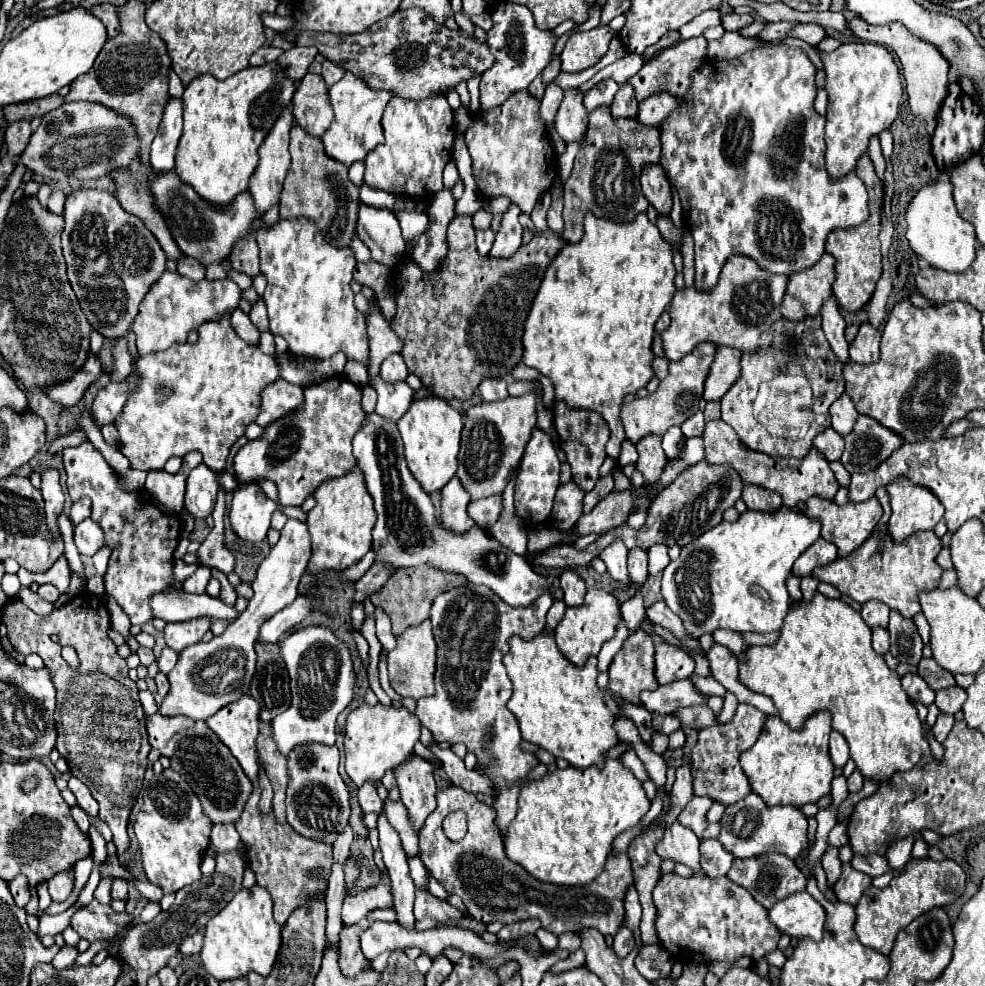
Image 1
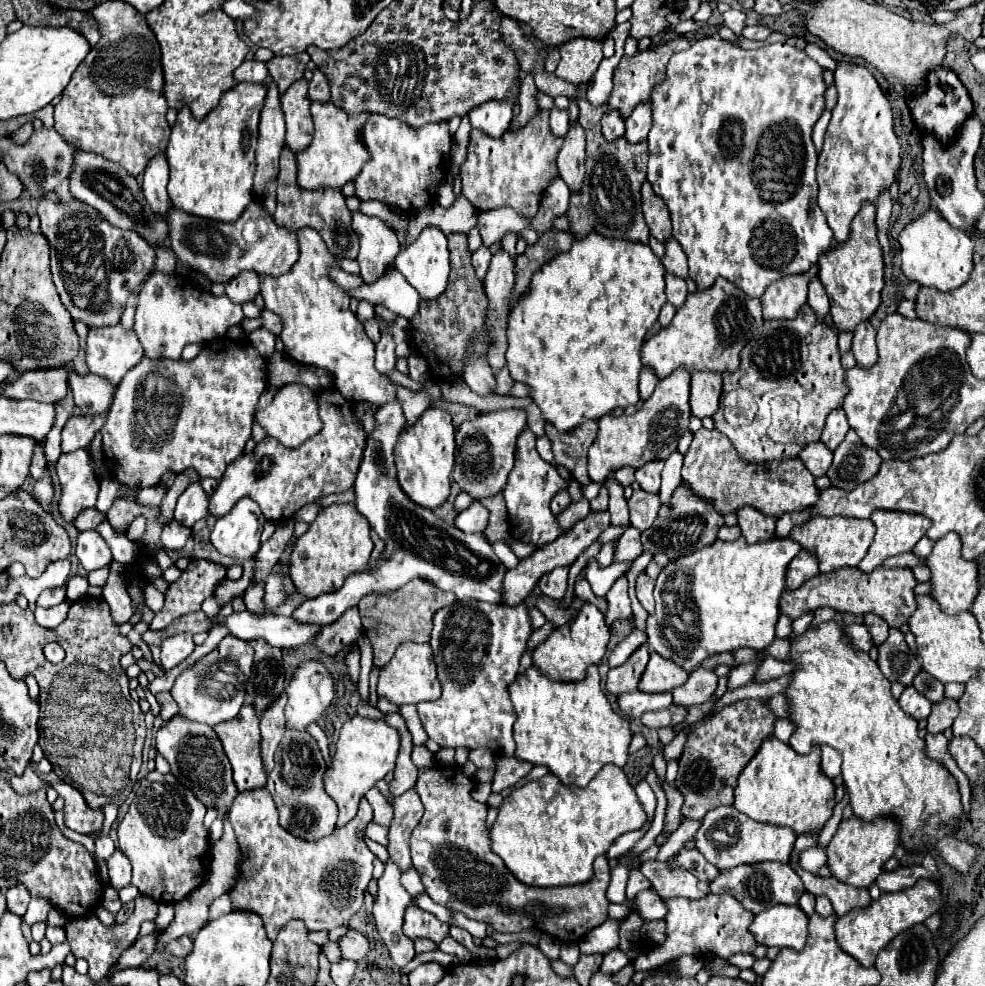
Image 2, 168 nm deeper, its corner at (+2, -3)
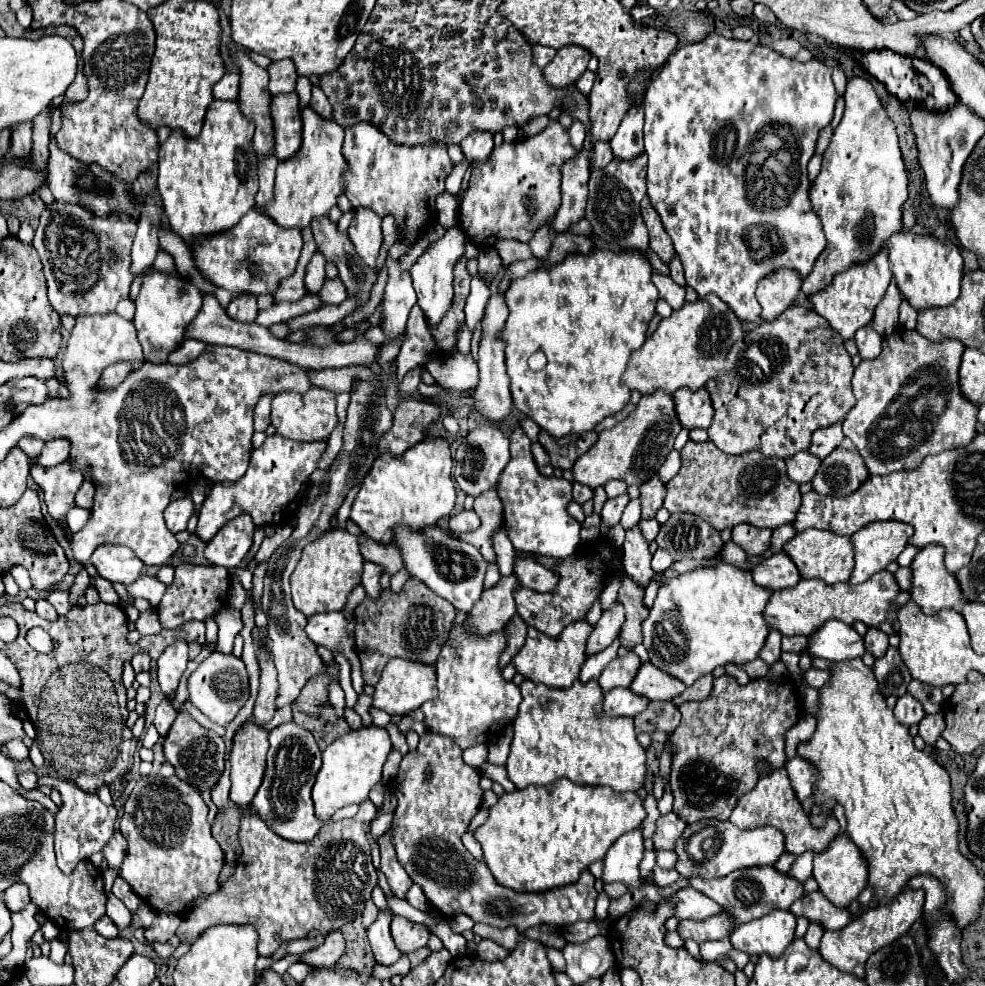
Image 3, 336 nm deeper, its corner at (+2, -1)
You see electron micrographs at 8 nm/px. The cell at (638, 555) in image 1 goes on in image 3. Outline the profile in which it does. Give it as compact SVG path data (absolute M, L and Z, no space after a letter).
M616 603L610 611L604 611L600 621L594 625L594 631L588 637L588 643L586 643L588 657L604 651L618 637L622 623L624 623L624 611L620 603Z

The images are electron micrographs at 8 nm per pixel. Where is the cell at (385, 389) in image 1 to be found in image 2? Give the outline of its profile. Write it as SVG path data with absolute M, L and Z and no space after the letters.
M302 227L296 235L300 259L294 263L292 271L280 277L260 277L260 293L266 309L282 319L280 339L286 347L286 355L302 365L314 365L330 371L336 377L338 391L354 403L370 401L378 407L390 403L396 399L398 385L374 369L374 343L364 333L356 313L350 311L350 295L328 275L330 267L340 267L342 259L330 255L316 229Z

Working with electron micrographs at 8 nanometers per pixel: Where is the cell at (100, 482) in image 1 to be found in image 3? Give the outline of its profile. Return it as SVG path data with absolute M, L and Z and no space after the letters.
M68 461L52 469L42 469L38 465L32 465L30 477L44 491L44 501L48 505L48 511L56 521L74 507L74 495L84 481L82 473L76 471Z

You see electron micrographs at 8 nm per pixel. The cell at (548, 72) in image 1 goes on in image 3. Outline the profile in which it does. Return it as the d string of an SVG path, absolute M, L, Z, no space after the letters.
M534 45L534 63L544 69L556 55L556 49L552 47L544 47L544 45Z

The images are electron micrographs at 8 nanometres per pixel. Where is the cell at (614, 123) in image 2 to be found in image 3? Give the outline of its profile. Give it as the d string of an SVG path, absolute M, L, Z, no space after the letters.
M596 143L594 145L594 153L590 157L590 169L604 169L604 165L608 165L612 161L612 153L608 143Z

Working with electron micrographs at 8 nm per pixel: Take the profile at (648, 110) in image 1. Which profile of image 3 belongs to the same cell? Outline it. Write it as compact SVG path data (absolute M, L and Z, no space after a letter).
M632 107L622 119L616 135L610 139L610 149L616 159L628 161L644 153L642 125L644 125L644 109Z

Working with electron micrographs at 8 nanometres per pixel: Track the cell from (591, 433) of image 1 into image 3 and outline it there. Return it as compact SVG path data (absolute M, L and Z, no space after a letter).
M540 431L540 435L538 435L538 443L540 443L540 445L546 449L546 453L550 455L552 467L562 469L562 471L572 469L572 465L576 463L576 459L578 459L580 455L584 455L596 439L598 439L598 435L596 435L594 431L588 431L588 433L584 433L576 443L572 443L572 445L568 445L568 447L560 447L546 431Z

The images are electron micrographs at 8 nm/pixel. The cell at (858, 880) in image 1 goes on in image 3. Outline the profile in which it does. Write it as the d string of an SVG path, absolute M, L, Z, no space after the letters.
M820 891L806 895L790 905L794 917L806 917L810 923L824 925L824 931L838 931L850 923L848 909L836 909Z

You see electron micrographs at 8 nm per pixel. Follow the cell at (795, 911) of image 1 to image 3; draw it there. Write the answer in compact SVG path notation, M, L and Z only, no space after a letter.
M774 911L750 923L742 923L730 935L734 949L748 955L782 957L786 947L794 941L796 917L790 911Z

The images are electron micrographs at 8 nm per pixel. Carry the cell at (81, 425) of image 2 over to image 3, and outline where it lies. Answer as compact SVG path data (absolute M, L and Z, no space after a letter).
M52 439L46 441L40 457L36 457L36 465L42 467L54 467L58 463L64 463L68 459L68 451L70 451L70 443L66 439Z

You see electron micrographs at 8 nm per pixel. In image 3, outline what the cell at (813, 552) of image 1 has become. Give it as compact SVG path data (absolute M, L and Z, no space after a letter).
M778 553L778 555L764 559L756 567L752 567L750 573L754 581L758 581L758 585L770 591L788 589L800 581L800 573L786 553Z

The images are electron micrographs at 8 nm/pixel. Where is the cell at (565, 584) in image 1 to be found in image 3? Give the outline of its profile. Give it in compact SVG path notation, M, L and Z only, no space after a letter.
M516 553L514 575L522 587L528 587L540 593L554 589L558 583L558 575L550 573L536 557L528 553Z

